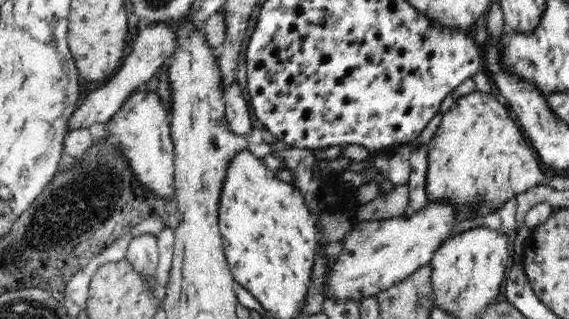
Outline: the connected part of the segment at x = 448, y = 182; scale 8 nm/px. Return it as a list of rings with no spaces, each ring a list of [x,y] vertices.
[[[477,89],[463,95],[442,114],[443,118],[438,129],[428,144],[426,192],[429,199],[434,201],[445,198],[453,203],[466,203],[466,201],[483,203],[483,206],[481,208],[478,206],[479,210],[469,217],[472,219],[494,213],[502,208],[504,201],[509,201],[517,194],[540,185],[540,180],[545,174],[540,169],[536,157],[532,155],[532,148],[526,144],[526,139],[520,131],[521,126],[495,90],[482,92]]]

